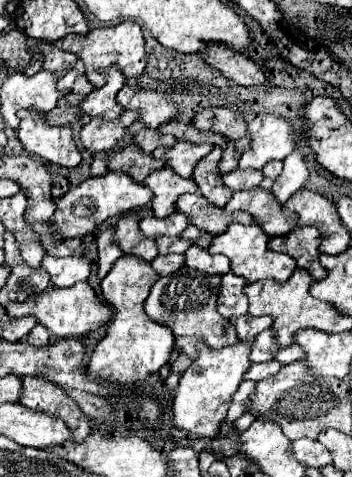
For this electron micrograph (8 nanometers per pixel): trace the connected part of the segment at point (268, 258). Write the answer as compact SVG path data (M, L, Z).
M230 223L228 231L222 235L216 235L208 247L208 253L222 253L230 259L230 271L234 275L240 275L246 279L246 283L256 283L262 279L274 279L278 283L288 281L292 271L296 269L296 261L292 257L286 257L284 253L274 253L268 251L268 237L260 233L258 225L240 225L240 223Z

